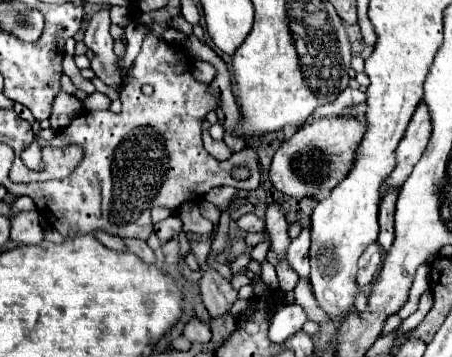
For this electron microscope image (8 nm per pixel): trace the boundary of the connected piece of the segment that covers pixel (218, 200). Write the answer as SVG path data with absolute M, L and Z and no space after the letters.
M222 186L222 188L214 188L214 190L206 192L206 194L204 194L204 200L208 200L208 202L214 204L220 212L224 212L224 210L230 206L230 200L232 200L234 194L236 194L236 188Z

